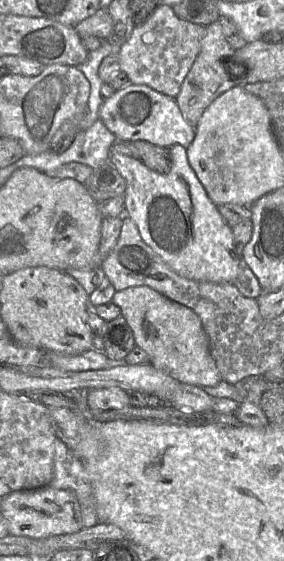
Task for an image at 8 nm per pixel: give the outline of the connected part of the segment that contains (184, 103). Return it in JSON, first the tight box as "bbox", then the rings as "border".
{"bbox":[175,21,238,125],"border":[[[214,21],[206,27],[200,52],[182,83],[179,95],[175,98],[182,115],[191,125],[197,125],[205,110],[218,96],[238,85],[237,79],[233,80],[233,77],[238,76],[236,72],[238,67],[234,65],[232,68],[232,60],[229,59],[230,68],[227,69],[224,62],[224,59],[228,59],[234,52],[223,34],[219,21]]]}

